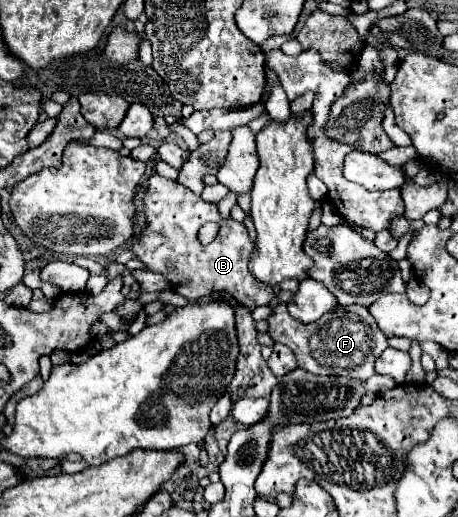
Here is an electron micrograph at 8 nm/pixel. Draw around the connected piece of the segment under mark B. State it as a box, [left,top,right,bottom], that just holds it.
[131,174,273,310]

